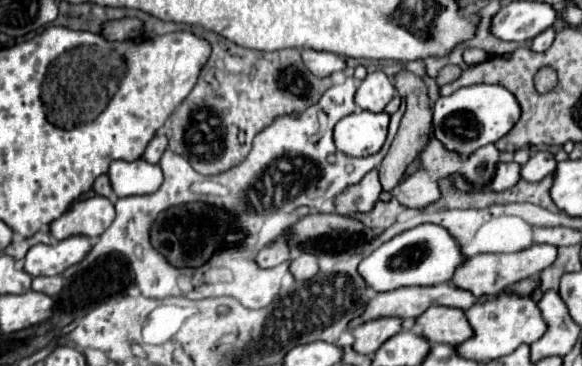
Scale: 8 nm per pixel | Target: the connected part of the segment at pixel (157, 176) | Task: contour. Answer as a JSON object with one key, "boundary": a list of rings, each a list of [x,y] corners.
{"boundary":[[[143,158],[135,162],[115,160],[109,168],[109,178],[113,182],[113,190],[119,198],[151,194],[163,182],[163,172],[157,164],[149,164]]]}

